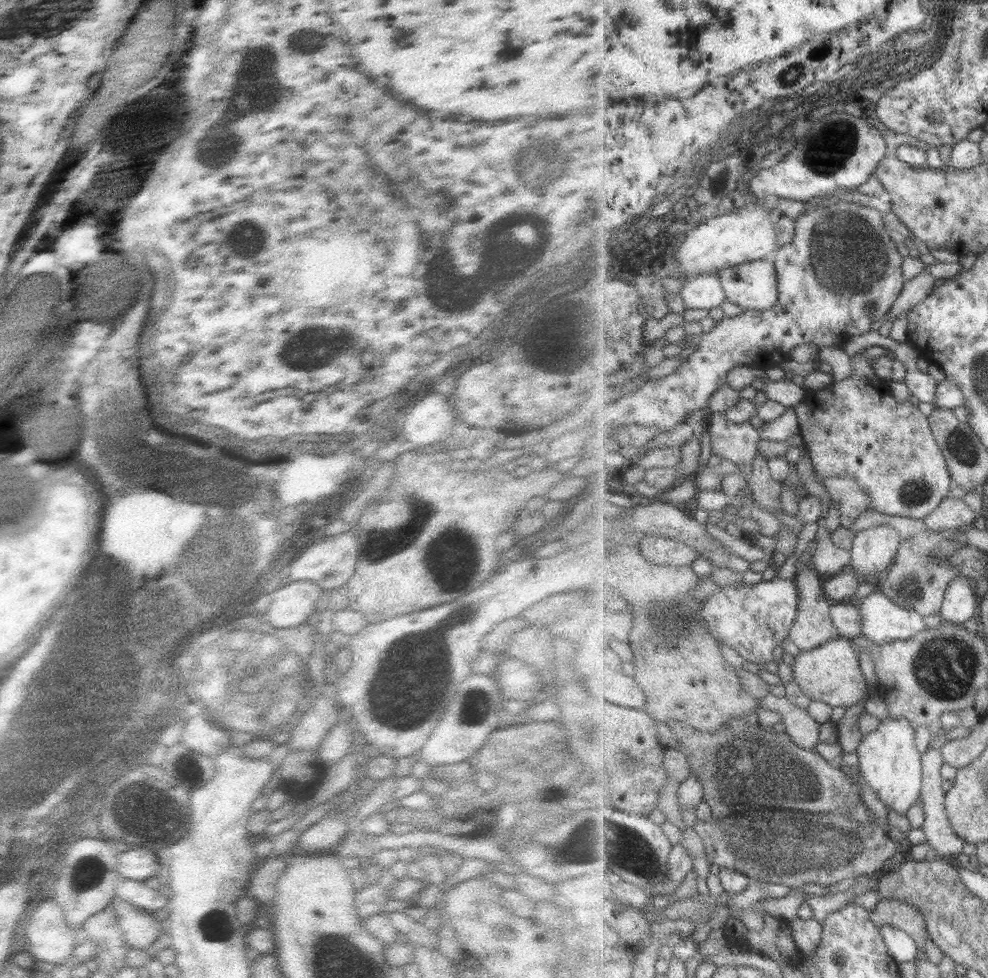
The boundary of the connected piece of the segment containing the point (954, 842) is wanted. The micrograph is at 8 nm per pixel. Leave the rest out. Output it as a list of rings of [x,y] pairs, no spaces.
[[[941,748],[937,750],[930,749],[923,754],[924,782],[922,798],[927,816],[924,830],[928,835],[929,844],[939,852],[939,856],[958,856],[964,852],[964,846],[966,846],[967,842],[956,833],[956,829],[954,829],[954,825],[950,821],[950,815],[948,815],[948,809],[946,808],[948,790],[944,786],[946,780],[943,777],[943,768],[945,764],[944,752],[942,752]]]

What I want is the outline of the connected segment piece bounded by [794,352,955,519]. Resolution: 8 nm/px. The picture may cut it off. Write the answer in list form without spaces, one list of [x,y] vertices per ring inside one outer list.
[[[858,354],[852,355],[852,363],[854,363],[854,374],[850,378],[844,380],[835,380],[829,386],[822,390],[812,391],[808,393],[805,401],[800,406],[794,407],[800,421],[801,435],[804,438],[808,448],[810,449],[810,457],[814,470],[822,479],[830,479],[841,475],[847,475],[854,478],[863,488],[863,492],[871,499],[871,506],[875,511],[889,516],[906,516],[909,518],[926,519],[933,511],[939,509],[951,493],[951,489],[955,485],[954,479],[951,478],[950,467],[948,467],[947,456],[944,455],[943,447],[940,446],[939,439],[932,430],[931,419],[922,413],[919,407],[914,406],[911,402],[900,402],[894,394],[892,394],[891,383],[876,374],[874,369],[875,358],[867,358]]]

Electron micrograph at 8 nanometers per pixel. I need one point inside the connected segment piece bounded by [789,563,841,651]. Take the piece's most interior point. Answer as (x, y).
(814, 626)

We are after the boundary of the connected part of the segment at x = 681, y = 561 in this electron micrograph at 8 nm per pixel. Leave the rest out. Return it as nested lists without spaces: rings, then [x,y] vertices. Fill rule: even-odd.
[[[645,536],[641,549],[652,563],[660,565],[692,566],[700,555],[694,547],[662,536]]]

